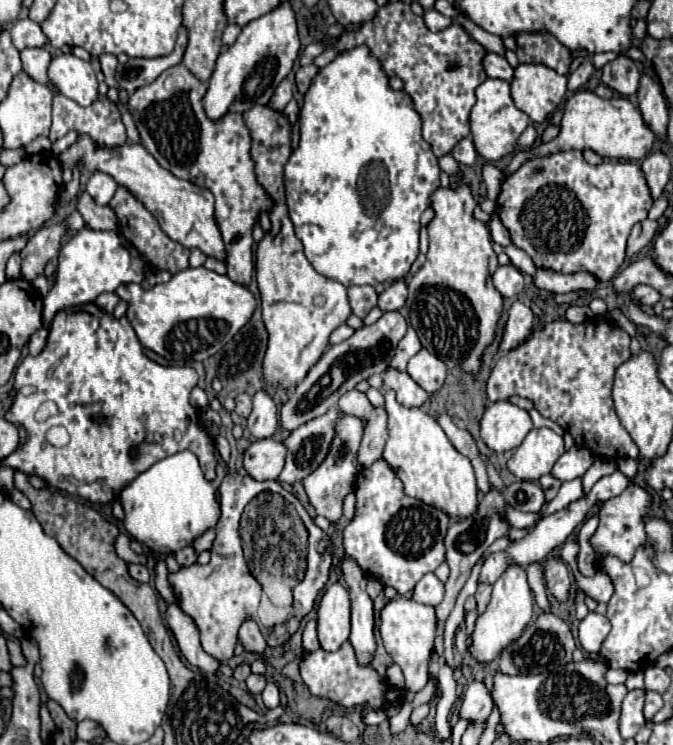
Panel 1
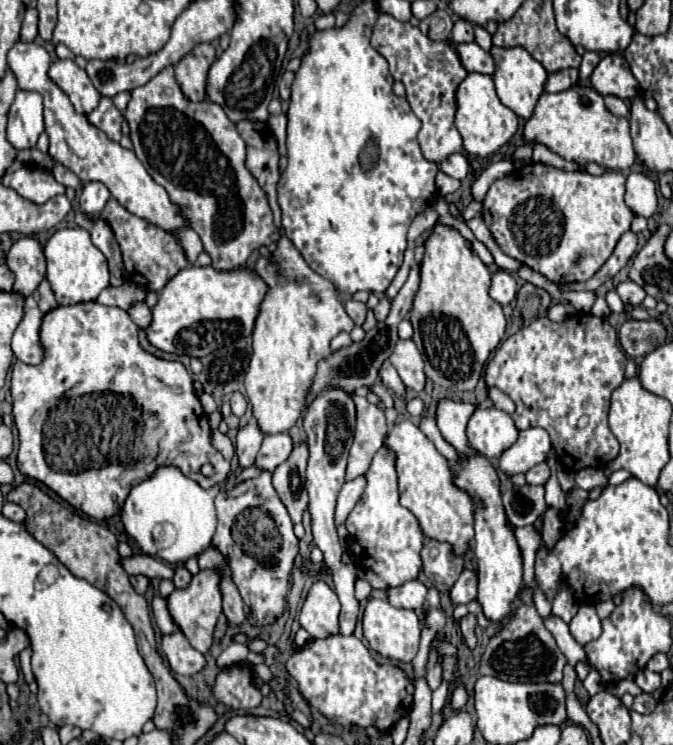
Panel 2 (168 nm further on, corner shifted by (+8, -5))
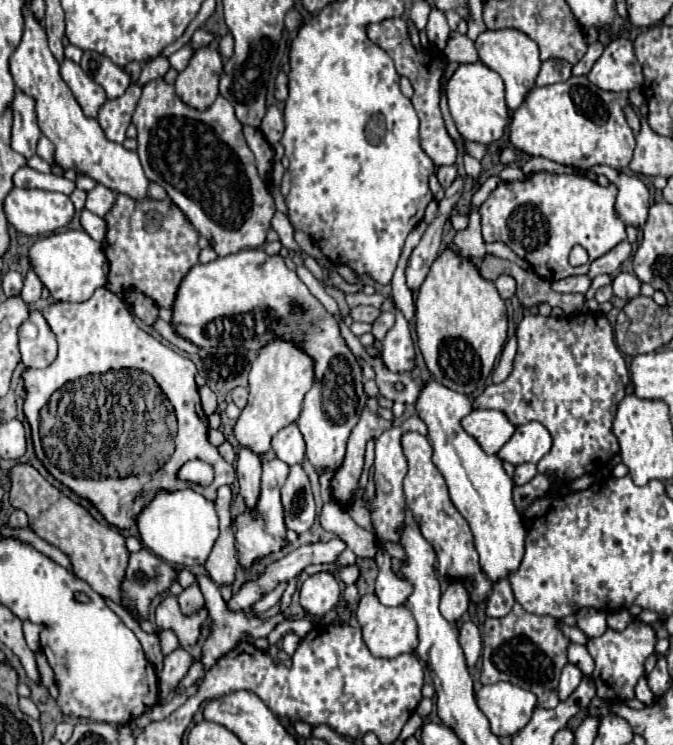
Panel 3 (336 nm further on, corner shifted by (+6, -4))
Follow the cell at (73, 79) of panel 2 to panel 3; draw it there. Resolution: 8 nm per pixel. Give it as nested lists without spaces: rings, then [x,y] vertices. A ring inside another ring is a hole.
[[[64,60],[60,64],[60,74],[62,74],[64,82],[70,86],[72,94],[78,100],[78,104],[82,106],[84,114],[88,118],[96,118],[100,106],[106,100],[104,88],[98,86],[90,76],[86,76],[86,72],[82,72],[82,68],[72,60]]]

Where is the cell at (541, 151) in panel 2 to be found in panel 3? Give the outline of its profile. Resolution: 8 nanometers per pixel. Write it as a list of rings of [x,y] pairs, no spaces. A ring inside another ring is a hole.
[[[594,166],[592,170],[604,174],[618,188],[614,208],[616,208],[620,220],[626,226],[640,228],[646,222],[648,202],[650,202],[650,194],[648,194],[648,188],[644,186],[644,182],[634,174],[630,176],[620,170],[614,170],[610,166]]]

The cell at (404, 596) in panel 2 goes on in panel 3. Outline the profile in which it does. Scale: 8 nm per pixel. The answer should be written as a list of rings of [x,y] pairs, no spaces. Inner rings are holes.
[[[380,550],[376,554],[376,564],[378,564],[378,578],[376,578],[376,596],[384,606],[400,606],[406,602],[406,598],[412,592],[412,586],[396,576],[390,570],[388,564],[388,552]]]

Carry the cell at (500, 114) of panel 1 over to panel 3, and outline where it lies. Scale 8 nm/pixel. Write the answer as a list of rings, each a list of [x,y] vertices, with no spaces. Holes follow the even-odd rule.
[[[480,60],[474,64],[460,64],[446,84],[446,96],[450,114],[458,132],[472,142],[490,144],[496,142],[508,126],[508,108],[504,102],[504,82],[498,72],[486,68]]]

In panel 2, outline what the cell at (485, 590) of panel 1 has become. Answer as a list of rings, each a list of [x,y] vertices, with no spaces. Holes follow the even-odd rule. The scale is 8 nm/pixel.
[[[468,613],[466,617],[460,619],[460,629],[462,629],[464,641],[468,643],[468,647],[474,647],[474,645],[476,645],[476,635],[474,635],[474,629],[476,629],[476,617],[472,617],[472,613]]]

